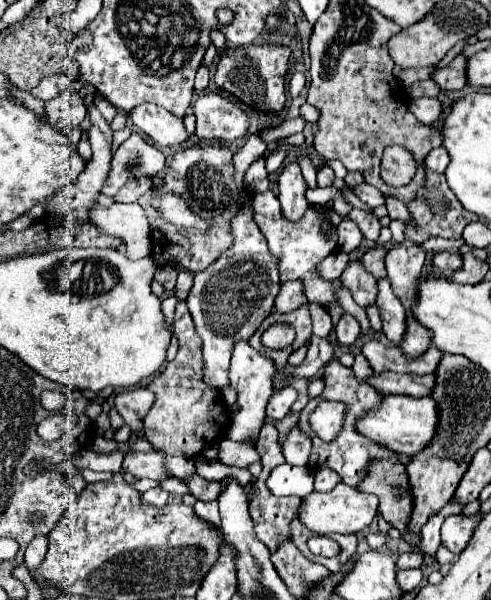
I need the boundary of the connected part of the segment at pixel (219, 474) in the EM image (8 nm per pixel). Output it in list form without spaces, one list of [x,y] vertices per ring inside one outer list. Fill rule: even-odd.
[[[195,457],[195,465],[197,465],[197,473],[205,479],[213,479],[213,481],[221,481],[225,475],[235,475],[235,479],[239,477],[241,483],[247,483],[251,477],[249,471],[245,469],[239,469],[239,467],[227,467],[227,465],[221,465],[219,461],[207,461],[203,457]]]

